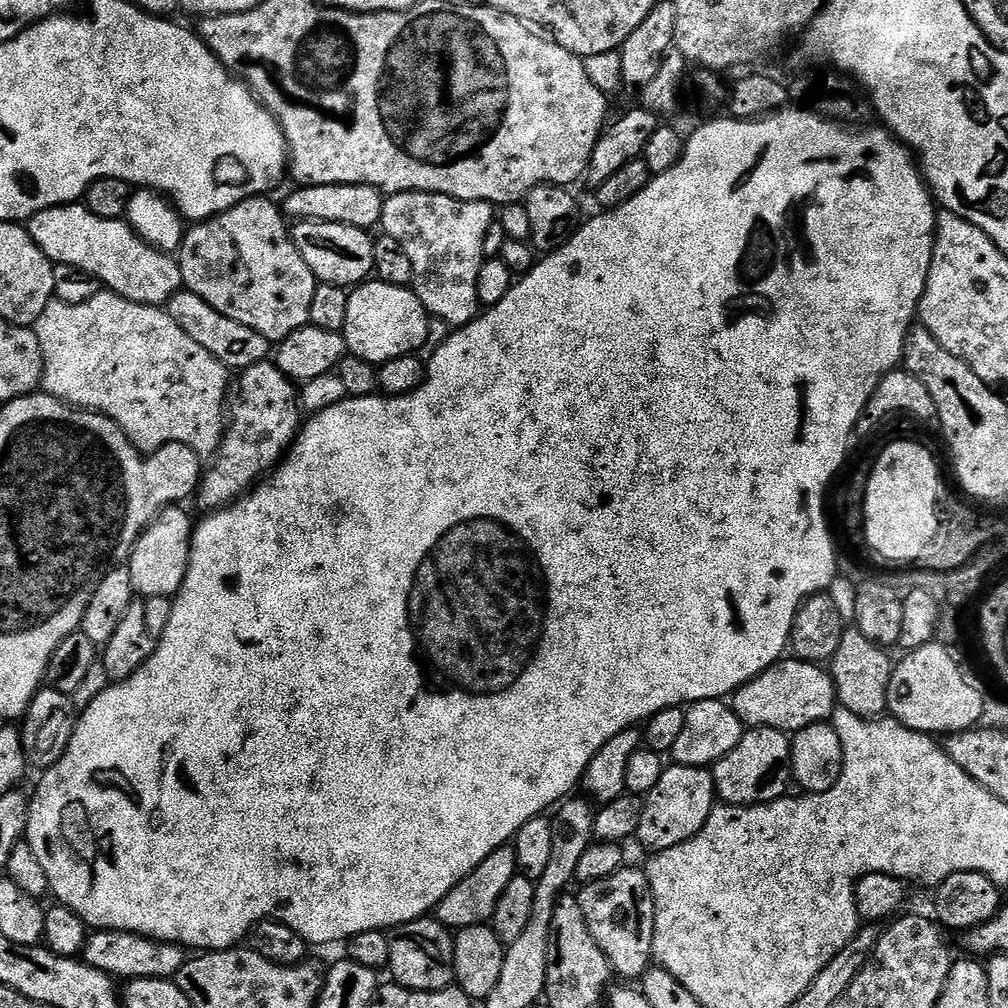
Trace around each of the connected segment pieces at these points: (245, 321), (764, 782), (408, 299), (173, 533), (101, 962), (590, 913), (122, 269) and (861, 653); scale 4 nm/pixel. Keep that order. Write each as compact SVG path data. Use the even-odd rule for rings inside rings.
M251 196L222 214L193 223L185 231L182 248L192 255L193 270L200 272L201 280L194 285L196 295L236 322L258 330L268 340L279 342L298 329L309 327L310 302L314 302L318 281L314 270L306 266L306 258L302 258L298 246L292 241L290 224L287 224L289 221L281 205L279 208L268 199L272 198Z
M748 728L743 738L723 758L711 765L717 797L728 806L769 804L789 791L792 779L792 741L789 733L773 728Z
M379 278L355 285L348 293L344 343L351 355L374 365L419 353L428 340L428 311L411 287L399 288Z
M164 506L153 516L138 542L132 547L132 555L126 566L132 575L132 586L141 597L175 597L186 578L188 559L192 557L192 534L194 520L191 520L180 506Z
M102 928L89 935L82 959L84 963L102 970L107 976L119 978L124 982L142 978L172 980L185 964L186 952L179 944L151 940L149 936L139 936L137 932L115 932L113 928Z
M621 866L606 878L585 884L579 890L578 903L584 915L582 924L588 927L593 942L600 947L597 948L599 955L607 958L617 977L643 977L654 960L652 943L656 921L656 907L647 875L641 869L639 872L636 868Z
M83 203L59 204L56 208L42 210L27 221L26 227L53 264L88 272L107 291L117 292L127 300L164 306L185 287L184 272L175 255L146 243L123 219L107 220L91 212Z
M855 626L845 627L842 642L830 662L830 675L836 687L836 699L839 707L845 712L856 714L862 719L874 720L888 712L888 691L894 667L885 649L878 647L862 630Z

